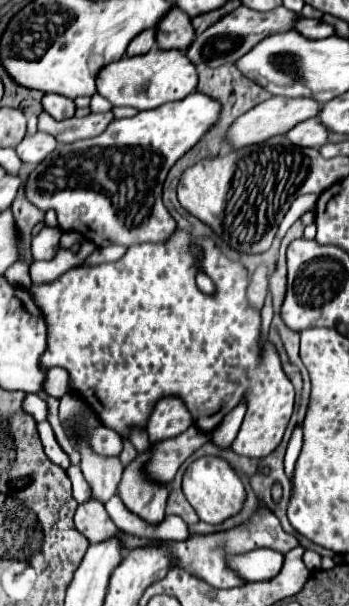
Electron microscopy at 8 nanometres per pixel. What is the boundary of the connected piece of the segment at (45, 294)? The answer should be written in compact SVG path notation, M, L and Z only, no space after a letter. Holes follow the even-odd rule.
M176 228L174 234L172 234L166 242L156 242L156 244L154 244L154 242L146 242L146 244L130 246L128 252L126 252L120 260L116 260L116 262L98 264L98 266L72 268L72 270L68 270L64 276L56 278L54 282L48 282L48 284L32 284L32 286L30 286L30 294L32 298L34 298L35 304L42 310L44 320L46 320L46 330L48 330L46 350L44 350L44 354L40 356L40 368L42 368L42 370L50 370L52 366L64 368L64 370L68 372L68 376L70 376L70 388L72 388L72 392L76 392L82 400L86 400L86 404L96 412L98 420L100 420L104 426L116 430L122 438L128 438L128 434L132 432L134 426L140 428L140 430L146 430L146 422L148 422L148 418L150 418L150 414L152 414L156 402L158 402L160 398L166 398L166 396L176 396L176 398L180 398L180 400L184 402L184 406L188 408L188 412L192 414L194 424L196 424L202 432L212 432L212 430L220 424L220 420L208 420L208 418L212 418L212 416L218 414L218 412L228 412L228 410L236 408L240 402L246 402L246 408L248 408L248 410L246 410L246 418L244 418L244 422L242 422L242 428L240 428L240 432L238 432L234 444L232 444L232 450L234 450L238 456L264 458L266 454L270 454L270 452L280 444L282 436L284 436L284 430L286 430L286 426L288 426L288 422L290 422L293 413L295 390L289 378L282 378L282 376L284 376L284 370L276 368L276 362L278 362L276 346L274 346L270 340L266 340L266 342L260 340L260 334L262 334L262 318L260 318L260 310L256 310L256 308L248 302L248 298L246 298L246 288L248 288L248 284L250 284L250 280L248 280L248 270L246 270L240 262L236 262L236 260L224 256L212 238L194 236L194 234L190 234L190 232L182 230L182 228ZM194 246L200 248L202 256L196 256L196 254L194 254ZM198 270L206 272L206 274L212 278L212 282L216 284L216 294L208 296L208 294L202 294L202 292L198 290L196 280L194 280L196 274L198 274Z

